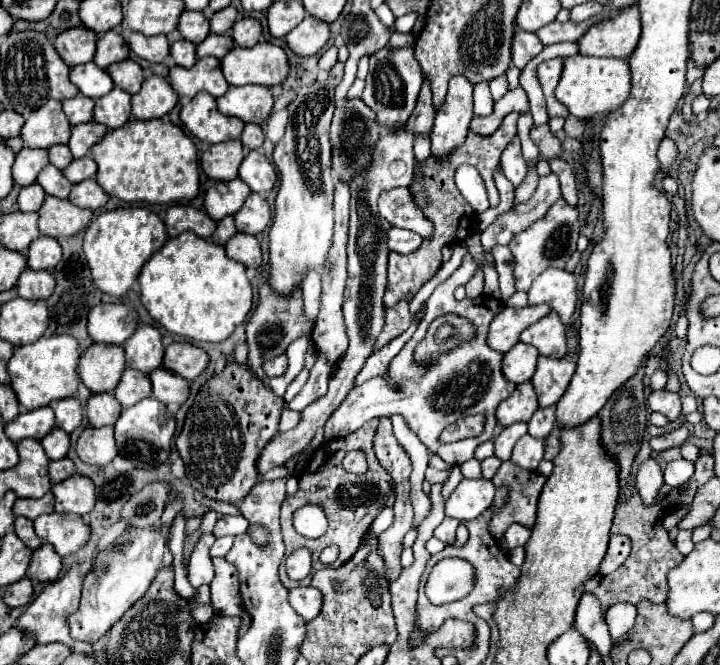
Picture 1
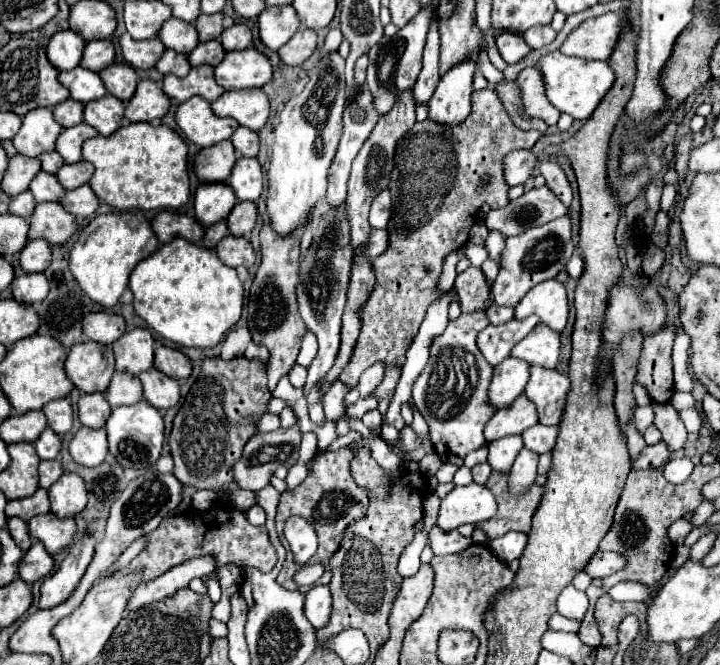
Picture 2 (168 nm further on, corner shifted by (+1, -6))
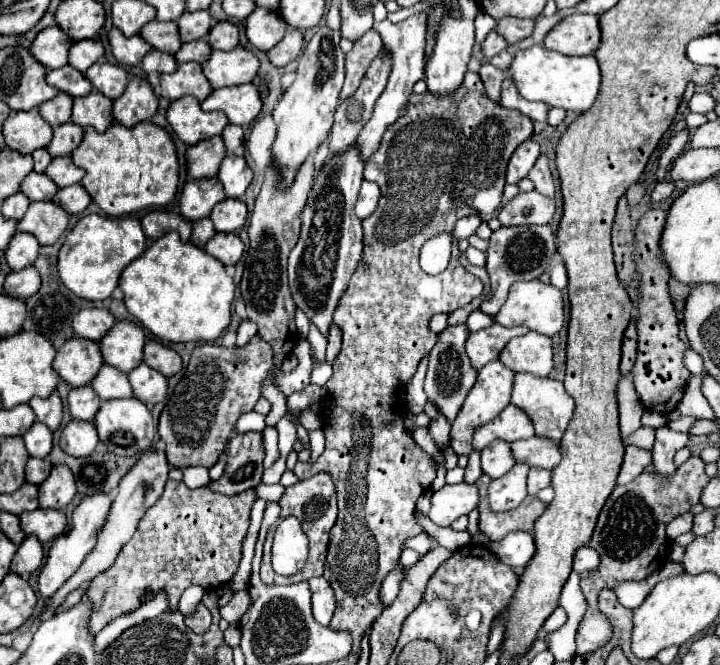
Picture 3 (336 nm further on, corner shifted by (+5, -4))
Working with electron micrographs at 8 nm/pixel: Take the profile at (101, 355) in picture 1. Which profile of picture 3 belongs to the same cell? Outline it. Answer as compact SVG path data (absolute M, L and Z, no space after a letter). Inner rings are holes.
M67 339L65 345L57 351L53 361L55 371L63 381L71 387L85 387L89 385L103 365L101 347L89 339Z

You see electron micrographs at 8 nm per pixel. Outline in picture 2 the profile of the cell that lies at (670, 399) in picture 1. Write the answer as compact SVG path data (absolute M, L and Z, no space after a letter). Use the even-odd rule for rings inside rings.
M653 403L653 409L655 409L655 427L661 431L661 439L667 443L671 453L683 449L687 441L687 431L679 415L673 411L671 405Z

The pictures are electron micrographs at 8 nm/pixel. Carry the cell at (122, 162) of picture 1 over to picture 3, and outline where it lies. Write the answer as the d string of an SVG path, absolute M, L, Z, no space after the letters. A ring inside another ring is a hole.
M113 123L105 133L85 129L83 143L71 153L73 163L85 169L81 185L107 215L127 215L145 207L163 207L177 195L179 161L169 133L155 123L125 127Z

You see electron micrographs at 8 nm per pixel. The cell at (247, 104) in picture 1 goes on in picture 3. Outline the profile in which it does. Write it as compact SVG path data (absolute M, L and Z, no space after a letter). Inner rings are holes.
M253 83L215 89L203 103L203 111L223 111L229 123L247 127L261 113L261 97Z

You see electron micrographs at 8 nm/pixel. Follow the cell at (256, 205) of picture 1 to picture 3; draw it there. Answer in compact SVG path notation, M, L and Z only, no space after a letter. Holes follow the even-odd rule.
M225 199L213 209L215 231L237 233L247 221L247 205L241 199Z

